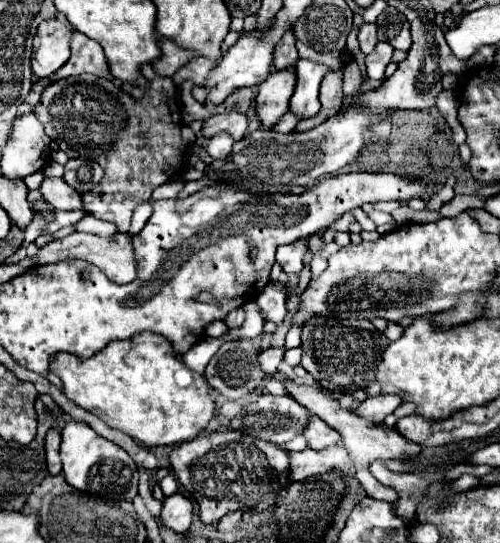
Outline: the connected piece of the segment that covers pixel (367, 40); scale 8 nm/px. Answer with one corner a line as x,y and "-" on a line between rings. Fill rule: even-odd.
362,24
358,40
360,40
360,50
364,54
370,54
374,50
376,42
378,42
378,38
376,38
376,24

